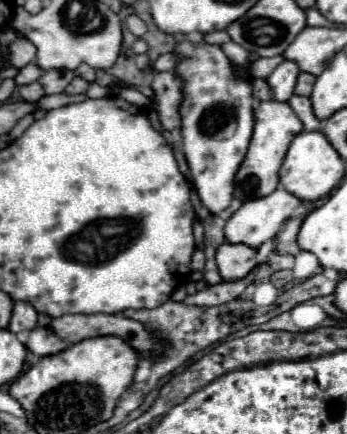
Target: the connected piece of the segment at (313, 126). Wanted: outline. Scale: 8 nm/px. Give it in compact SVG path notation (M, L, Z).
M292 96L292 98L288 100L288 104L290 104L292 110L296 112L296 116L302 120L304 130L320 130L322 124L316 120L316 116L314 116L314 112L312 112L312 102L310 102L310 98L306 98L306 96Z

